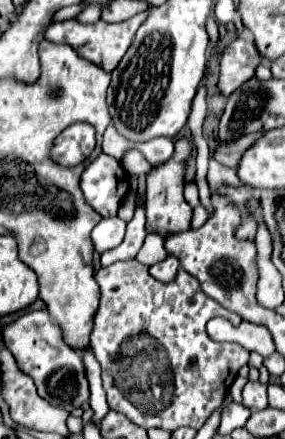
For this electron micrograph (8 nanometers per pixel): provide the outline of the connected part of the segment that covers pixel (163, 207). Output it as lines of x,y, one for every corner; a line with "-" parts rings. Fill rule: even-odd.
186,133
184,137
174,141
174,153
168,161
164,161
158,167
152,167
148,173
148,183
146,183
146,229
148,233
158,233
166,235
168,231
186,231
190,229
192,221
192,207
186,203
182,191
184,191
184,175
186,175
186,163
190,157
194,157
196,145
192,143
190,135

